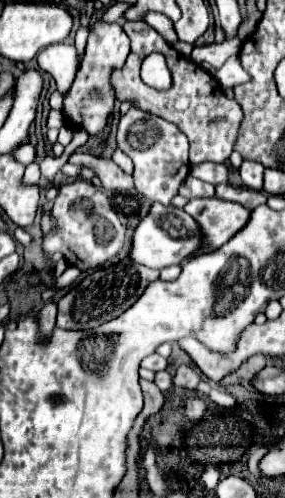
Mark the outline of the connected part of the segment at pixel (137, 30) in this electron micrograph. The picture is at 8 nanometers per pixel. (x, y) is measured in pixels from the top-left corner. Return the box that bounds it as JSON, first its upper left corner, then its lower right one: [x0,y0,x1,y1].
[111,21,241,165]

